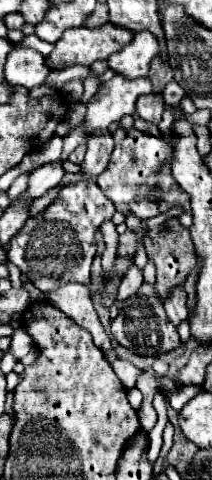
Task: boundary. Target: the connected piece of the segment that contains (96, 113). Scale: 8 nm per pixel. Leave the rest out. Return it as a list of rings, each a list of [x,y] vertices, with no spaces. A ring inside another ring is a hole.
[[[114,75],[88,103],[86,131],[106,129],[112,121],[120,121],[122,115],[132,115],[134,103],[142,93],[152,93],[152,81],[148,77],[124,79],[122,75]]]

